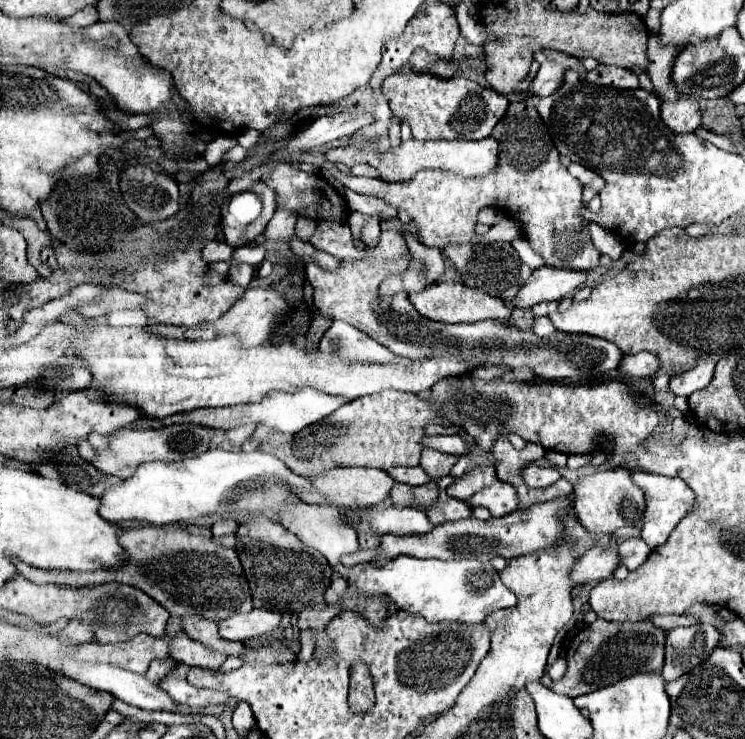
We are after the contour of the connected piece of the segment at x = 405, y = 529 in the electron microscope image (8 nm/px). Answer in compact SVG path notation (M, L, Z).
M398 505L378 507L374 515L368 517L368 521L372 523L372 529L378 535L386 535L386 533L418 535L434 529L434 525L430 523L424 511L414 507L398 507Z

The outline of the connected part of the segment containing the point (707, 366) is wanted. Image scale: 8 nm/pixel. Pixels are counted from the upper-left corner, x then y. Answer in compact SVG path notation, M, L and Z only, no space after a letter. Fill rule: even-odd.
M706 359L706 361L700 361L694 369L670 377L670 389L674 391L674 395L686 395L686 397L694 391L704 389L712 379L714 365L716 365L714 359Z

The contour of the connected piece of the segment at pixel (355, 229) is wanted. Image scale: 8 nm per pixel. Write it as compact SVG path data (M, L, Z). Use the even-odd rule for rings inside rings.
M352 213L350 215L350 227L352 227L352 235L356 241L360 241L360 231L366 225L366 221L368 221L368 215L364 215L364 213Z

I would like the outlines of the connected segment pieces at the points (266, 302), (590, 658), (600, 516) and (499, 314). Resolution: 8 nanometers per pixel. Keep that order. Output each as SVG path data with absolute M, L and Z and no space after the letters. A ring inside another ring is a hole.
M248 287L244 295L234 303L234 307L230 307L214 323L204 323L202 327L196 327L196 329L184 329L184 327L158 323L158 325L146 325L146 331L158 337L166 337L166 339L216 339L218 335L236 335L242 347L256 347L256 345L262 345L272 335L276 323L282 321L284 313L286 313L286 303L274 289Z
M596 619L592 625L584 627L572 639L572 643L574 645L568 649L568 655L566 655L568 671L560 681L552 685L552 691L568 697L578 697L578 695L586 695L596 689L614 685L636 673L662 671L666 631L656 627L650 619L644 619L638 623L612 623L606 619ZM578 661L580 661L580 671L578 671Z
M608 469L596 471L588 477L582 477L574 483L574 509L578 521L592 533L608 533L612 535L616 529L626 525L636 525L646 509L644 493L630 479L628 469Z
M440 281L432 283L430 287L410 293L408 295L412 307L422 315L432 321L442 321L442 323L474 323L474 321L484 321L484 319L496 319L496 321L508 321L510 319L510 307L502 299L494 299L482 291L468 289L462 281Z

